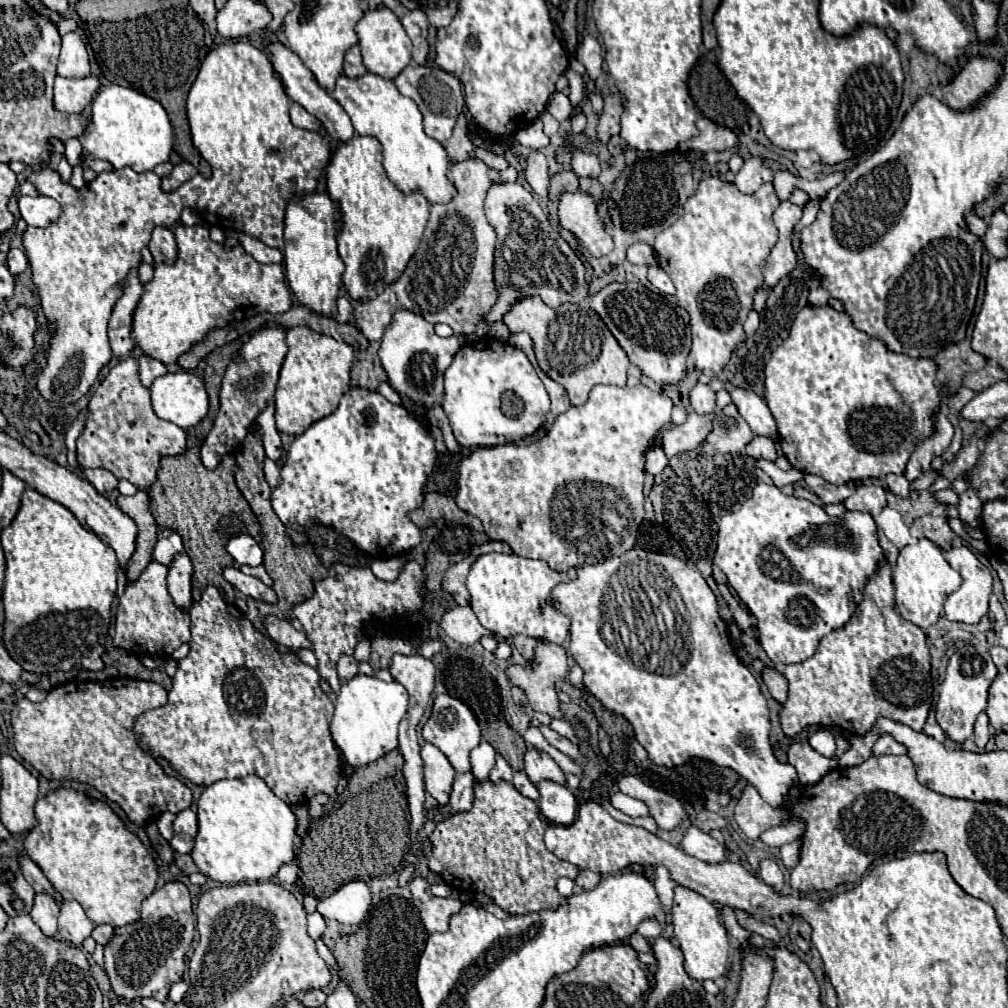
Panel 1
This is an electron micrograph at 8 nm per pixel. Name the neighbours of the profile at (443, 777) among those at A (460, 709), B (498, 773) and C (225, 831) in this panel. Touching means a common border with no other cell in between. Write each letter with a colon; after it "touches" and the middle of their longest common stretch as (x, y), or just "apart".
A: touches (443, 754)
B: apart
C: apart

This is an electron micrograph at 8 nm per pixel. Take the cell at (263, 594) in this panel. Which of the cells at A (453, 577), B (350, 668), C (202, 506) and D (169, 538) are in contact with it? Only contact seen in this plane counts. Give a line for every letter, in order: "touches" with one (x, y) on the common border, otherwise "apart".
A: apart
B: apart
C: touches (223, 575)
D: apart

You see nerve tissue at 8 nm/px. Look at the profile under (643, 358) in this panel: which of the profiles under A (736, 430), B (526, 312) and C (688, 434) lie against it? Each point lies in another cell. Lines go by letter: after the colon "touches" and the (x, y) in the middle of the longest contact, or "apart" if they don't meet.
A: apart
B: touches (611, 332)
C: apart

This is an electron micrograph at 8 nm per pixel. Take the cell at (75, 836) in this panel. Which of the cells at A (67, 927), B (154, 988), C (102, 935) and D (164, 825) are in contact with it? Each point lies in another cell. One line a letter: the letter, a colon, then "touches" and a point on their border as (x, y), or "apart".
A: touches (81, 908)
B: touches (140, 912)
C: touches (105, 923)
D: apart

